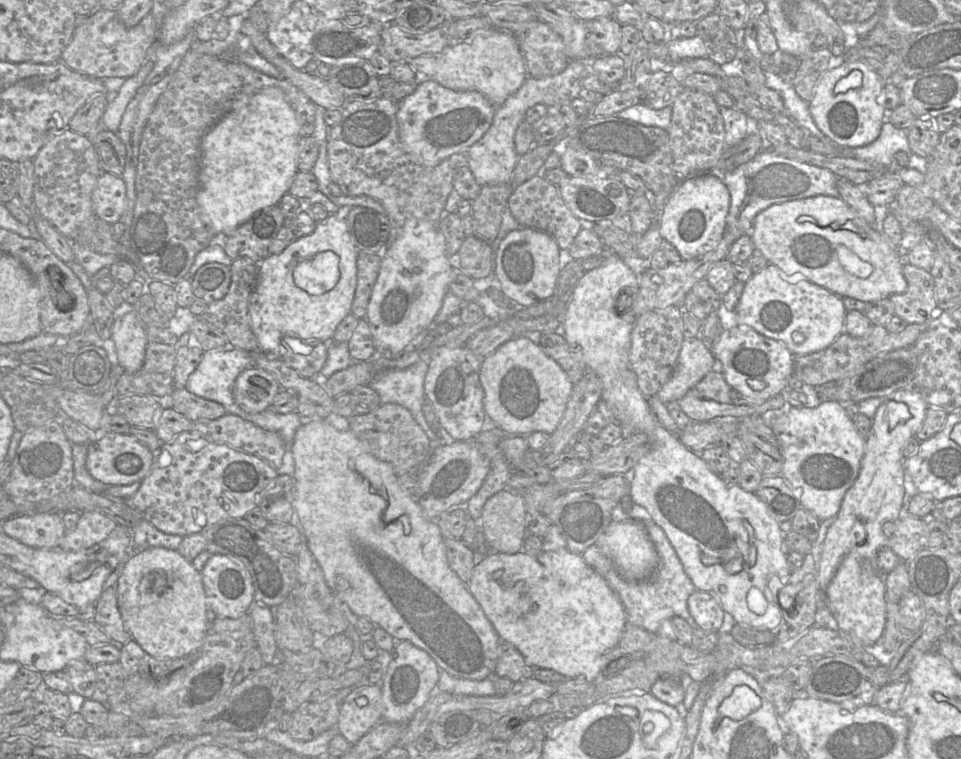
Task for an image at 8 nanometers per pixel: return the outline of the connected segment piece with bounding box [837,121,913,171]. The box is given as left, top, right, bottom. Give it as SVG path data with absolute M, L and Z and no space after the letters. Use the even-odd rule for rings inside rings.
M885 121L882 125L882 129L878 138L870 144L865 146L844 149L842 155L837 156L847 156L854 157L859 160L864 160L867 162L873 162L883 165L888 170L897 171L898 168L907 168L900 167L895 159L895 153L898 151L905 152L909 158L913 154L907 137L907 130L897 128L895 125L890 123L889 121Z

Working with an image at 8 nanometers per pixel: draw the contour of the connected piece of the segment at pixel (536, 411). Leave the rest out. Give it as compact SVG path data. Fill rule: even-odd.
M515 336L482 359L479 379L484 391L484 410L498 428L509 435L545 432L551 435L562 419L573 384L561 366L528 336Z

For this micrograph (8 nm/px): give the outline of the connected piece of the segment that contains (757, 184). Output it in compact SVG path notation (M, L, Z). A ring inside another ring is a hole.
M760 152L732 171L712 168L707 173L719 178L728 188L731 195L729 217L735 218L741 234L750 234L758 213L773 204L817 195L839 196L839 177L831 170L772 152Z

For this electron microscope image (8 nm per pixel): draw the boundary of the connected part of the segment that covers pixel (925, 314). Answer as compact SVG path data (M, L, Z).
M903 263L902 269L908 287L905 292L888 297L894 305L895 314L909 324L928 323L938 312L934 278L930 271L910 263Z

